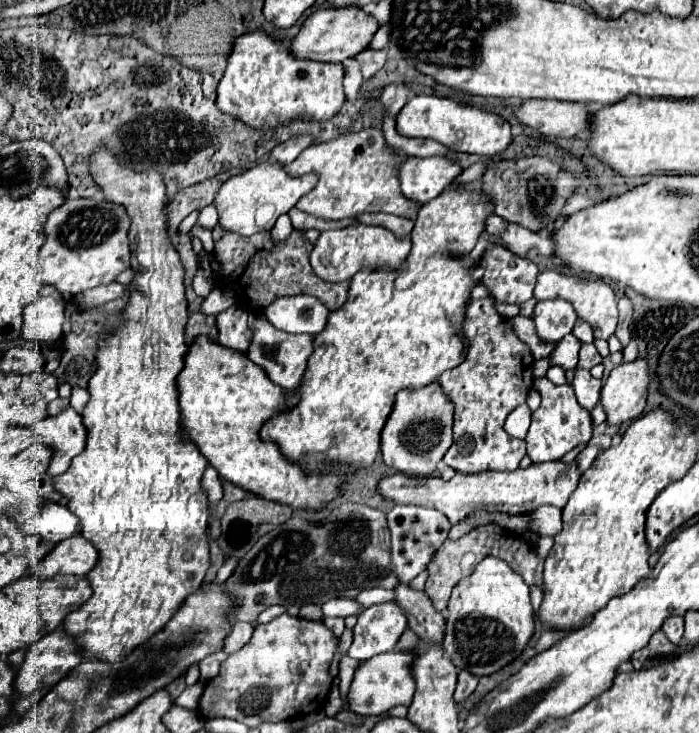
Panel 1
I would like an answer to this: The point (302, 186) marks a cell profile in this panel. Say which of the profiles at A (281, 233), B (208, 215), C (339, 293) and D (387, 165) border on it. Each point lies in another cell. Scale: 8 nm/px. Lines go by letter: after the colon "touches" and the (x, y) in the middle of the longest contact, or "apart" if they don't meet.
A: touches (277, 218)
B: touches (217, 212)
C: touches (248, 235)
D: touches (302, 175)

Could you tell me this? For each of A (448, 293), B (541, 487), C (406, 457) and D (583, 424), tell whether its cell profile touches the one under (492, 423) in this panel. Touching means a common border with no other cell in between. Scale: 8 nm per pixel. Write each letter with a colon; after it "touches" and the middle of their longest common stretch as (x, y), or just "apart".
A: touches (463, 339)
B: touches (491, 469)
C: touches (453, 418)
D: touches (526, 446)

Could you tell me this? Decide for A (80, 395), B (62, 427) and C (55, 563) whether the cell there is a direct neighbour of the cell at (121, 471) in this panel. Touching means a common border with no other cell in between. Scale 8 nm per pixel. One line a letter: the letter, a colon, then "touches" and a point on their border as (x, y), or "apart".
A: touches (86, 400)
B: touches (80, 451)
C: touches (95, 547)

